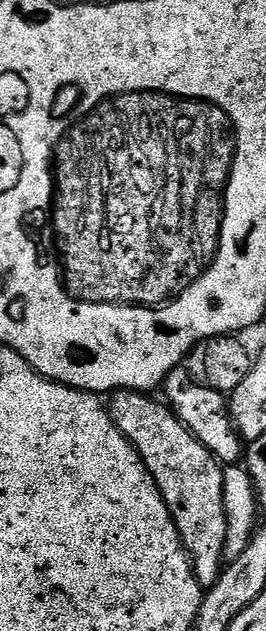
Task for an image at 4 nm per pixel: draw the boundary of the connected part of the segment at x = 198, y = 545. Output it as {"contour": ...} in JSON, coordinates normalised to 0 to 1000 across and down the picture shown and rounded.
{"contour":[[[455,616],[417,624],[410,635],[421,637],[398,642],[402,658],[474,697],[511,707],[526,732],[571,754],[654,823],[677,857],[722,891],[722,910],[752,932],[778,937],[805,930],[850,894],[850,750],[831,732],[647,656],[628,640],[598,642],[553,621]]]}

